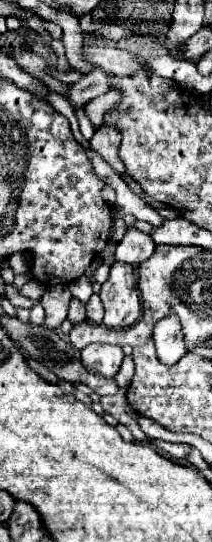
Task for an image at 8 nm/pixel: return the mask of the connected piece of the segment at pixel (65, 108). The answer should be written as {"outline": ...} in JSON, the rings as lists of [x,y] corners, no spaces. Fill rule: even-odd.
{"outline":[[[51,90],[48,91],[47,96],[47,101],[55,109],[55,111],[63,114],[69,120],[75,140],[84,148],[89,148],[90,142],[82,136],[76,114],[69,101],[67,101],[62,95]]]}

